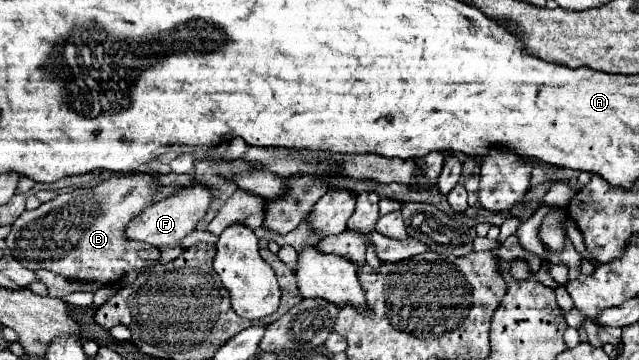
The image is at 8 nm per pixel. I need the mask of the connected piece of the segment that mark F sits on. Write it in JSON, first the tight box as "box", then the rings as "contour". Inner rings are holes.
{"box":[126,181,218,247],"contour":[[[194,181],[188,187],[178,189],[178,193],[154,203],[152,207],[148,207],[144,213],[140,213],[128,227],[126,227],[126,237],[136,239],[136,241],[146,241],[150,245],[158,245],[158,247],[170,247],[170,245],[180,245],[184,241],[186,235],[190,235],[196,225],[206,217],[208,209],[212,207],[212,203],[218,201],[218,197],[214,195],[212,187]]]}

